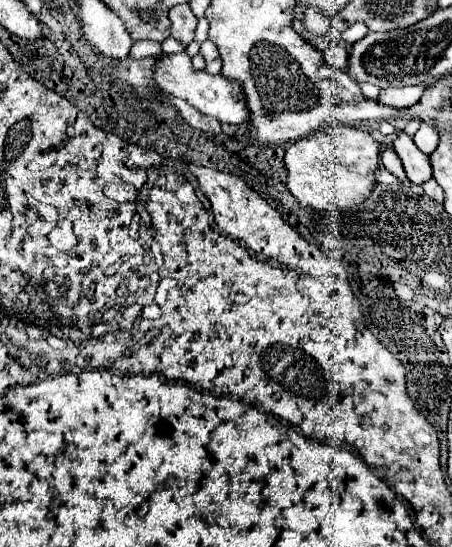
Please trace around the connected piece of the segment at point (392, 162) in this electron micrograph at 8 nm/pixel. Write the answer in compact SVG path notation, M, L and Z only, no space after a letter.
M387 148L387 150L381 154L381 162L383 162L383 166L385 166L393 176L397 176L399 180L407 180L405 170L403 170L403 164L401 164L401 160L397 158L397 154L395 154L393 148Z

